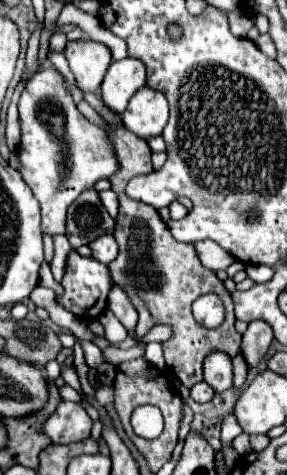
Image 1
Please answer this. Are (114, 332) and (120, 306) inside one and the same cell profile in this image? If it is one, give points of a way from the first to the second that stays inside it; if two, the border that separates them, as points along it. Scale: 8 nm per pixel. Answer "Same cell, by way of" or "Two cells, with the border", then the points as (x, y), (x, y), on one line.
Two cells, with the border (107, 309), (111, 310), (111, 312), (115, 314), (115, 316), (119, 319), (119, 322), (123, 324), (123, 326), (128, 330), (128, 332)

